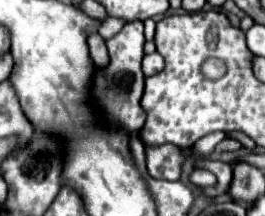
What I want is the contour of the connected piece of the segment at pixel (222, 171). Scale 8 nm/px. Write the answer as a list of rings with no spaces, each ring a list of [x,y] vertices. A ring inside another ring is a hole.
[[[198,162],[198,168],[206,168],[206,170],[214,172],[216,178],[218,178],[216,186],[206,188],[206,192],[210,196],[222,196],[222,194],[228,192],[230,178],[234,178],[234,170],[232,170],[230,164],[226,164],[226,162]]]

